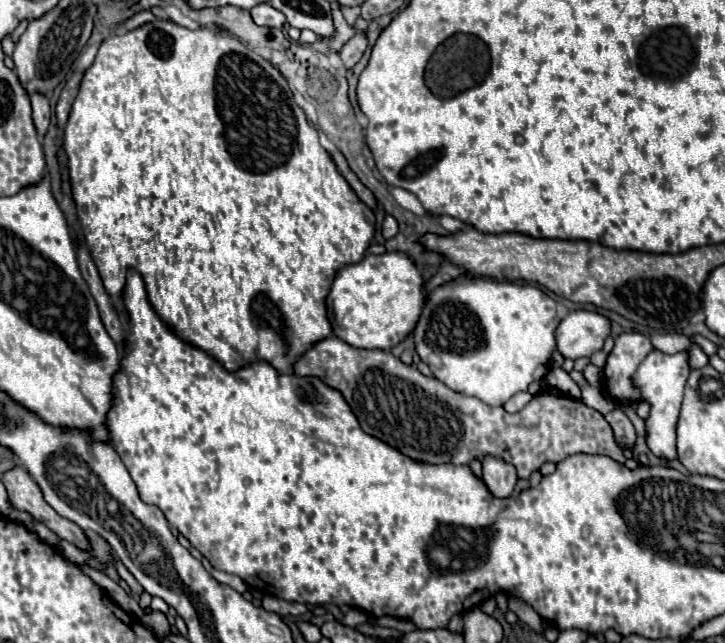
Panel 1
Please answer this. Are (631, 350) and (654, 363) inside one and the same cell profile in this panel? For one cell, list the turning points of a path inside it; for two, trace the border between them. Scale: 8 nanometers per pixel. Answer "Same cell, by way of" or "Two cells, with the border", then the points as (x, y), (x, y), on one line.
Two cells, with the border (639, 402), (640, 392), (633, 384), (632, 377), (637, 371), (639, 364), (654, 349)

